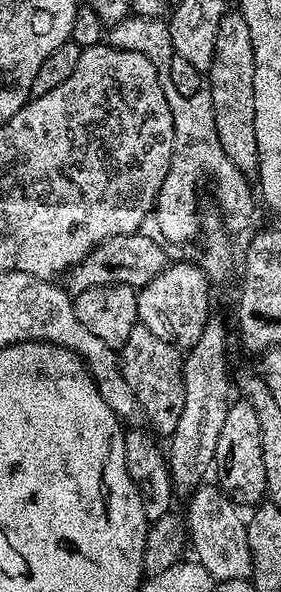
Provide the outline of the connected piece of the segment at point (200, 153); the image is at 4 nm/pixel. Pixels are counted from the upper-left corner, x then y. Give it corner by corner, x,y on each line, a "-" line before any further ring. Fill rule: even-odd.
129,16
111,26
106,34
106,42
107,45
119,50
138,52
146,56
150,64
154,64
158,72
158,80
162,84
162,92
166,92
166,100
170,102
170,112
174,116
176,143
172,153
172,163
166,172
166,180
162,180
162,188
156,197
154,211
154,222
156,218
156,226
161,234
159,237
165,243
192,242
195,238
197,241
201,233
202,214
199,209
196,211
196,193
199,192
203,182
209,182
213,192
216,193
217,204
215,205
222,211
225,227
232,232
242,229
251,220
252,213
256,210
257,199
254,197
253,183
251,186
248,183
251,182
249,175
243,174
234,164
234,160
230,160
230,156
222,152
222,144
218,140
218,128
214,124
214,104
210,100
204,100
204,102
177,100
174,84
170,84
170,64
174,55
168,22
160,18

